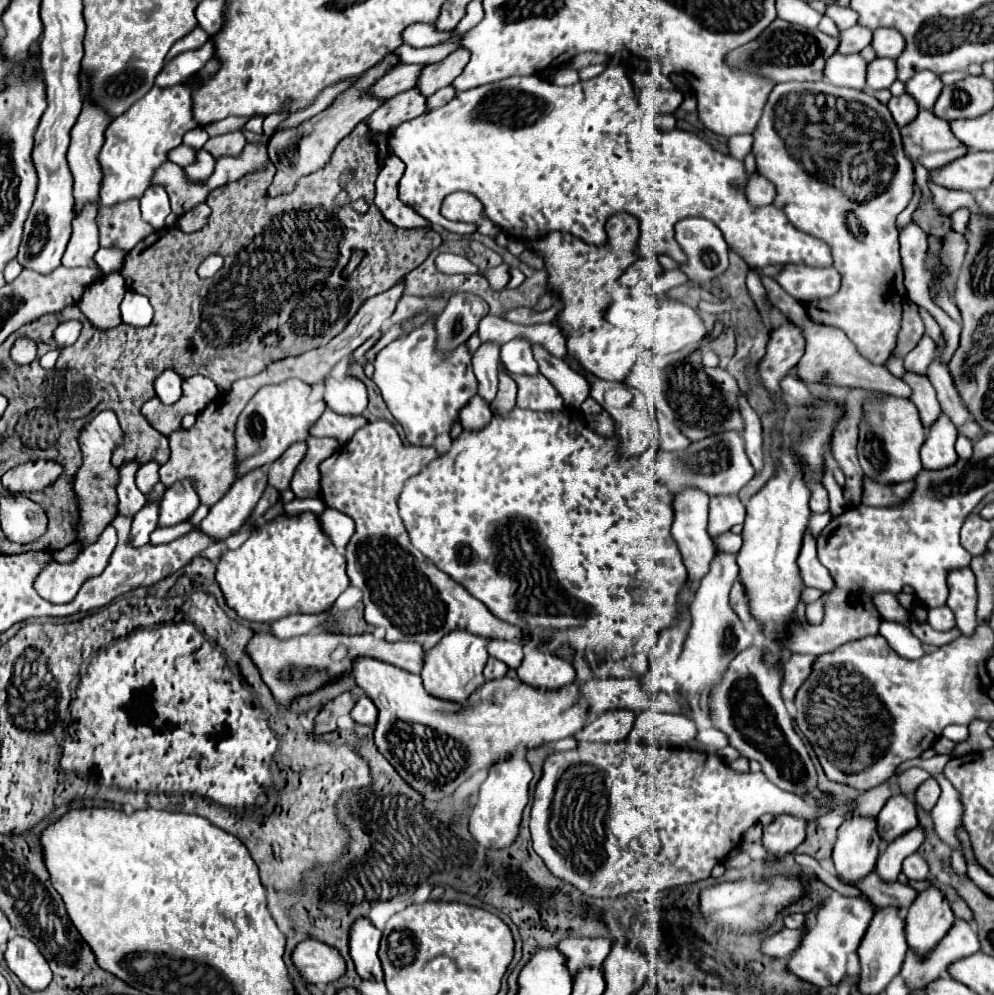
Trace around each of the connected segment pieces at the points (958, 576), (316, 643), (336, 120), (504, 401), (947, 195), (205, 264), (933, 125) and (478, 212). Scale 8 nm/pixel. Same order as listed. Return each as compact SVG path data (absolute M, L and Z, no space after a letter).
M970 567L952 569L948 573L948 601L946 605L956 615L956 625L962 633L972 633L976 627L976 603L978 603L978 591L976 591L976 577Z
M256 633L248 643L248 655L260 667L262 679L268 683L274 699L282 705L290 705L290 701L298 695L306 695L332 681L346 669L352 669L352 659L358 655L368 655L396 667L402 667L410 673L420 673L424 667L424 649L420 643L396 641L390 643L386 639L376 639L374 635L334 635L334 633L308 633L296 639L274 639L268 633Z
M386 55L376 67L368 69L368 71L358 79L358 83L354 83L348 91L344 91L328 109L324 109L322 113L318 113L316 117L312 117L310 121L304 121L302 125L298 125L298 127L294 127L294 129L284 129L284 131L278 131L278 133L274 133L274 135L270 137L270 141L268 141L268 155L270 155L270 161L272 161L274 167L276 167L274 181L272 181L272 185L268 187L268 191L266 191L270 197L284 195L284 193L292 193L294 187L296 187L296 183L298 183L298 179L302 179L302 177L306 177L306 175L310 175L310 173L320 171L320 169L328 163L328 159L330 159L334 147L338 145L338 141L344 139L346 135L350 135L352 129L354 129L358 123L362 123L376 107L382 105L380 99L366 97L364 91L366 91L376 79L380 79L384 73L388 73L396 63L400 63L398 57Z
M498 367L500 371L500 385L498 385L498 395L496 399L492 401L490 409L494 415L500 415L500 413L508 413L514 405L516 405L516 383L512 377L508 377L506 373L502 373L502 369Z
M930 183L930 191L934 195L934 205L936 209L940 209L944 215L952 215L956 209L960 207L968 207L972 213L978 211L978 207L974 205L974 197L972 193L962 193L962 191L948 191L944 187L936 187L934 183Z
M210 255L199 266L197 273L201 278L213 277L224 264L224 260L219 255Z
M922 109L912 123L900 129L900 133L906 155L928 171L968 153L968 147L952 135L948 121L936 117L932 111Z
M452 193L452 195L448 195L442 203L442 215L446 219L452 219L452 221L476 223L478 231L482 235L494 237L500 231L500 227L496 227L494 223L484 219L484 211L480 207L480 201L470 193Z

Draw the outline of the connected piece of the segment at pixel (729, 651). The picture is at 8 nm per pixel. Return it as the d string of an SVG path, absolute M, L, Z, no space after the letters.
M718 551L710 563L710 571L700 581L694 601L690 603L692 627L688 631L688 639L684 643L682 655L678 659L678 675L676 675L680 683L680 691L684 691L684 695L702 693L706 687L718 683L724 667L728 667L728 663L740 651L744 651L754 643L754 635L744 629L744 625L734 615L728 603L728 593L736 577L738 577L736 557L726 551Z

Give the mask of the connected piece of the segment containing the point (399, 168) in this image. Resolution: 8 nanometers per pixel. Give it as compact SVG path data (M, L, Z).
M388 155L375 182L375 205L378 205L382 215L396 227L404 229L430 227L428 219L420 217L416 211L412 211L408 205L404 205L398 199L398 181L402 173L404 173L404 163L395 155Z

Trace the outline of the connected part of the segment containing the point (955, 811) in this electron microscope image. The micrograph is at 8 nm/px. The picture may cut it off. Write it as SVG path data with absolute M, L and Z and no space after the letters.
M936 775L944 797L938 799L936 807L932 809L932 821L934 821L934 829L938 833L938 837L952 849L952 851L960 851L964 855L964 847L958 839L958 829L964 827L962 823L962 815L964 815L964 805L960 801L958 791L944 779L944 775Z

